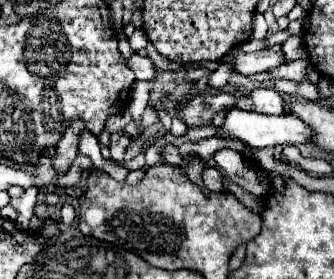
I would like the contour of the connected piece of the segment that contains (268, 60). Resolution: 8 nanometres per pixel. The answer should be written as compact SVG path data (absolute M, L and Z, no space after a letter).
M239 49L229 51L221 63L231 61L233 63L233 71L241 73L241 75L253 75L253 73L261 73L267 71L271 67L277 67L283 63L283 53L275 53L271 49L261 49L257 53L243 53Z

